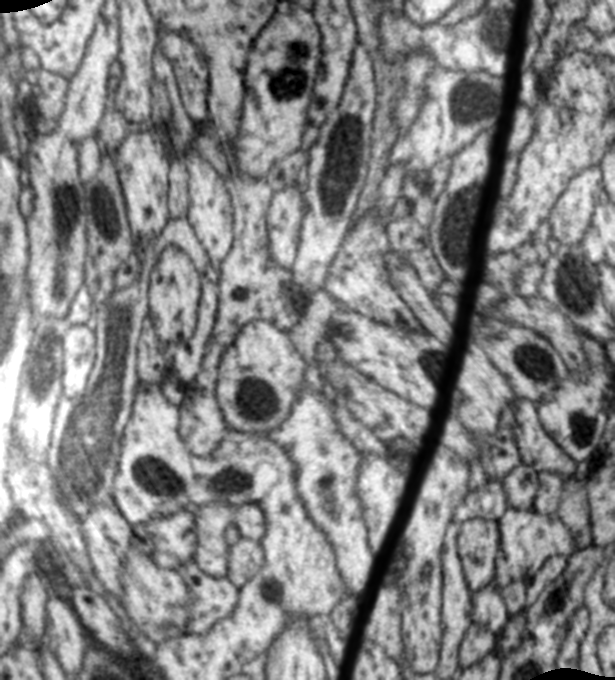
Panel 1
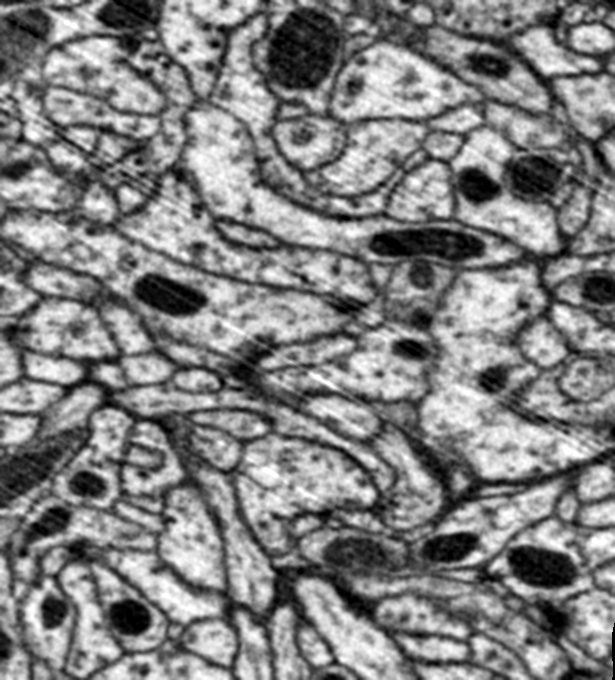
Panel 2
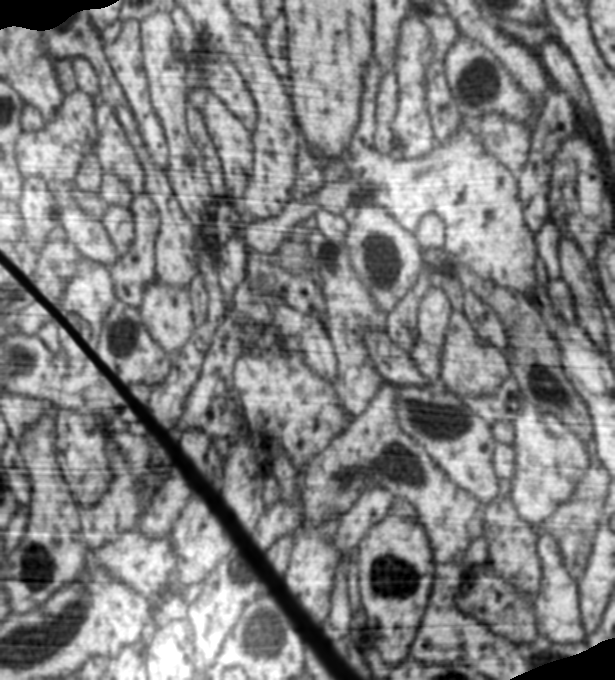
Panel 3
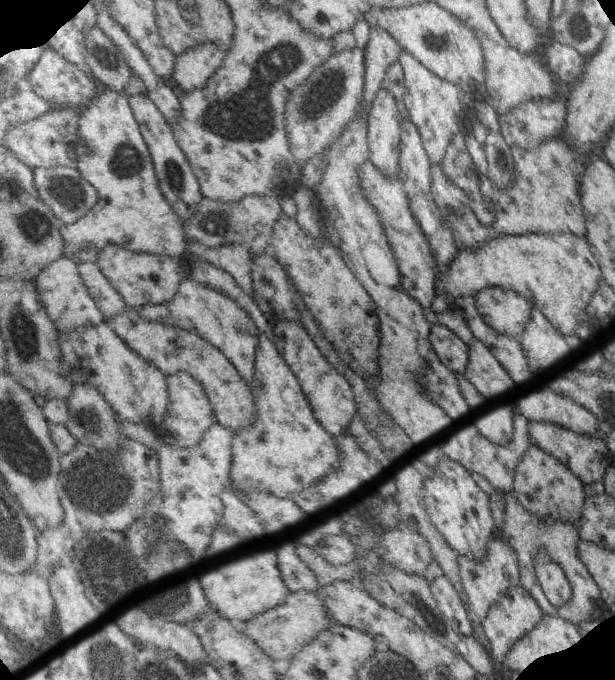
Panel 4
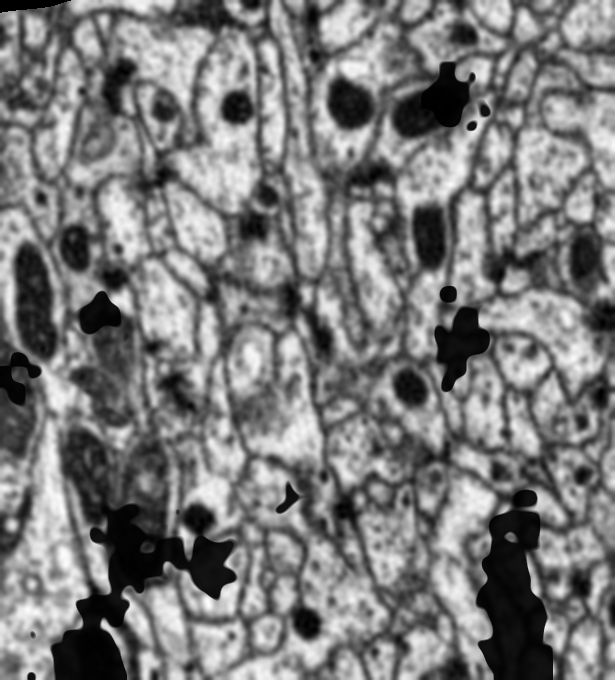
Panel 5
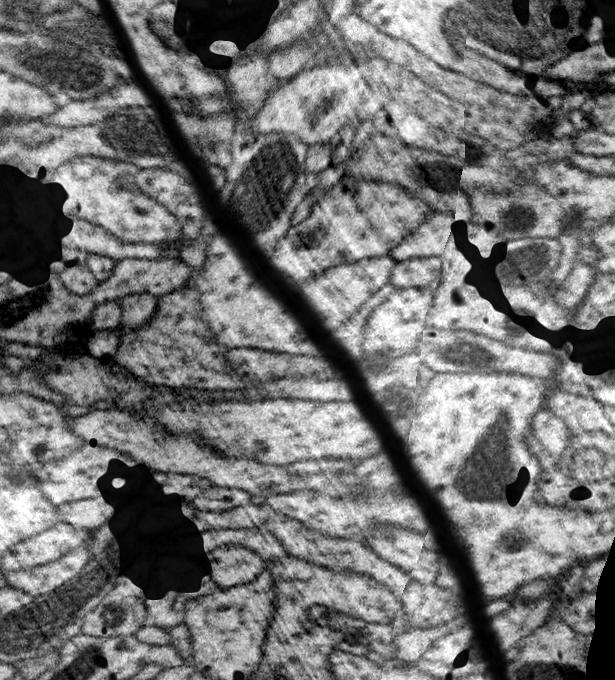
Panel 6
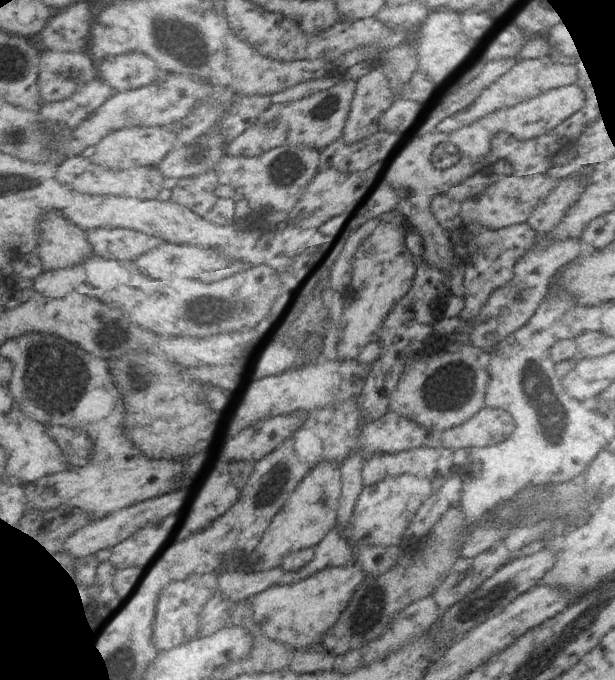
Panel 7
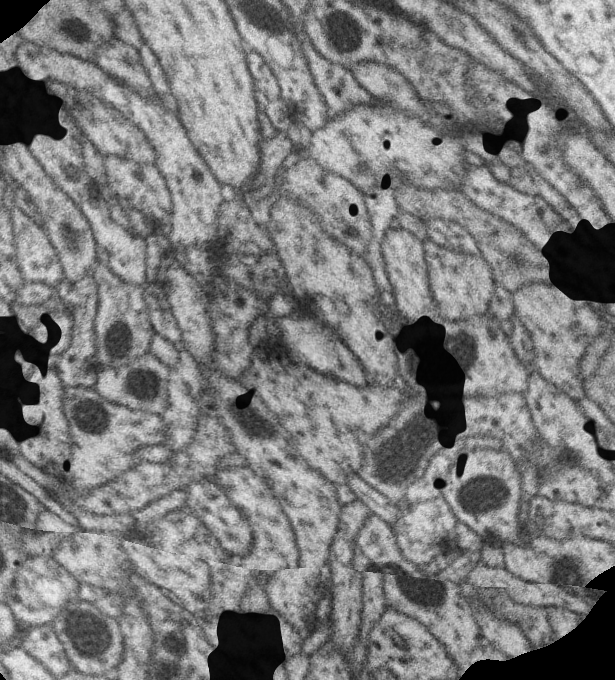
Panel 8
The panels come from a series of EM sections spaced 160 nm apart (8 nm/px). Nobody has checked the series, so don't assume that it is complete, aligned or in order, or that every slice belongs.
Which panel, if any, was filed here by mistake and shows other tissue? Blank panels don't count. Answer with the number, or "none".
none

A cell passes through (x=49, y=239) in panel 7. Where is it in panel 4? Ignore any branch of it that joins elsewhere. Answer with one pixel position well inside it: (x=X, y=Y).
(x=384, y=116)

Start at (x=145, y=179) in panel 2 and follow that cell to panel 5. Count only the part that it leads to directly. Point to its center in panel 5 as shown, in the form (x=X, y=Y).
(x=286, y=556)

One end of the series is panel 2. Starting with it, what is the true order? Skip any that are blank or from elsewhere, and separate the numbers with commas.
2, 6, 4, 5, 1, 7, 3, 8

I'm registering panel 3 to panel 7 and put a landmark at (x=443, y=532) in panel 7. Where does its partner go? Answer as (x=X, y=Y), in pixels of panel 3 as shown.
(x=508, y=307)

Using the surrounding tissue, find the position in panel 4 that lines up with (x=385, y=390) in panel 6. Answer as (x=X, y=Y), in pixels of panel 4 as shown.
(x=217, y=240)

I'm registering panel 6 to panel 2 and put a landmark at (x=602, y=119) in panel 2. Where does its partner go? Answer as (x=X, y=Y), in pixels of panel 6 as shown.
(x=594, y=208)

